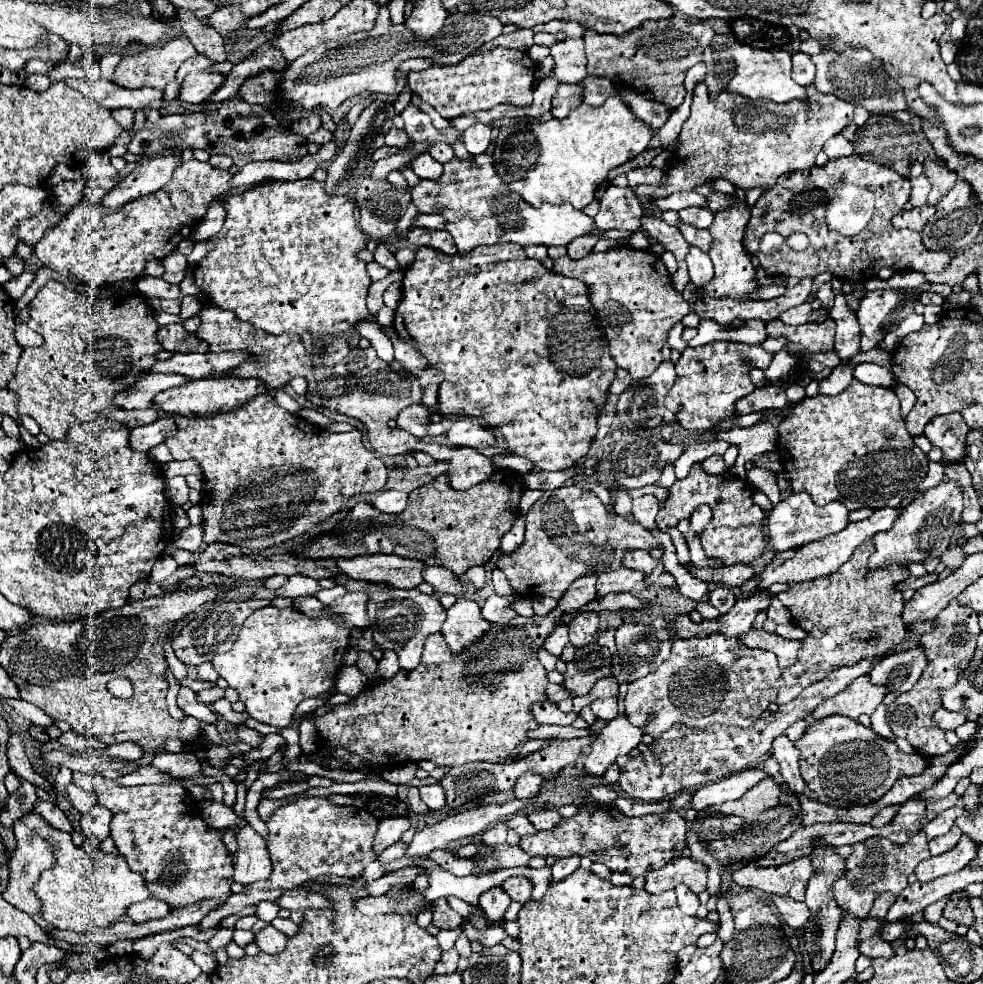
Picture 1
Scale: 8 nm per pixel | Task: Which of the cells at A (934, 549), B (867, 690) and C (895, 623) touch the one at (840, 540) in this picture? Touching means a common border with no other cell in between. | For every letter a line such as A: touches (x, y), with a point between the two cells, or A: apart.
A: touches (891, 527)
B: apart
C: touches (831, 572)

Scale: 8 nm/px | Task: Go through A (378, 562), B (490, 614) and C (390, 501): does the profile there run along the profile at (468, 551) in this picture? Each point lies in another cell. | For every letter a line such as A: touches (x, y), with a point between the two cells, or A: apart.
A: touches (385, 554)
B: apart
C: touches (391, 512)

